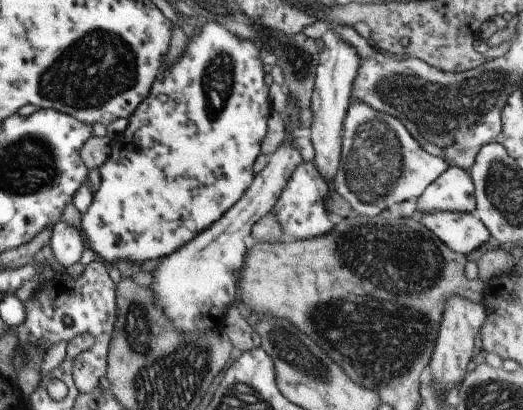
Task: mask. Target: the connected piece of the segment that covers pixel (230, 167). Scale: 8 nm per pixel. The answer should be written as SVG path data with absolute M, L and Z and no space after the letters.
M207 21L200 25L194 34L188 38L187 46L171 68L163 69L159 77L153 83L149 96L138 104L138 107L128 118L129 126L123 132L119 140L112 143L112 151L109 158L98 168L100 174L99 190L94 195L90 207L82 213L80 228L90 240L92 249L99 257L112 264L118 260L131 260L131 262L145 262L153 258L164 258L179 250L183 244L187 244L191 238L195 238L203 230L209 228L213 222L217 222L251 186L255 172L253 162L261 154L261 142L267 132L268 118L272 111L269 97L269 84L265 82L263 72L263 60L261 59L261 46L257 46L252 40L244 39L231 32L222 24L215 21Z

